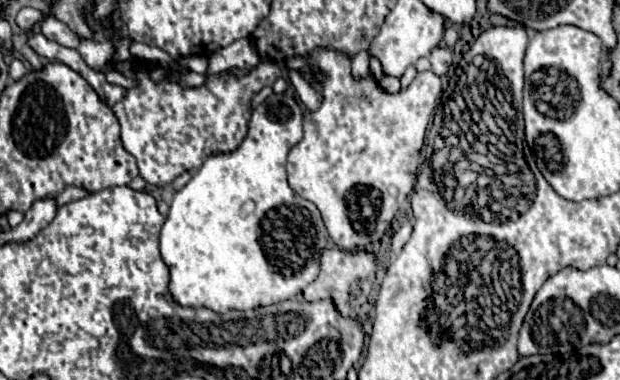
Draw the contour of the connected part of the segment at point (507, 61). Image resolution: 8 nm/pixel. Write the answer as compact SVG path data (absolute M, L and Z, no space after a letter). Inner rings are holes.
M491 27L483 31L475 45L463 55L463 59L469 59L467 63L473 63L475 55L483 55L487 59L493 59L499 69L501 77L509 81L509 89L513 95L513 107L521 107L521 91L523 91L523 55L527 47L527 33L525 29L513 29L513 27Z

